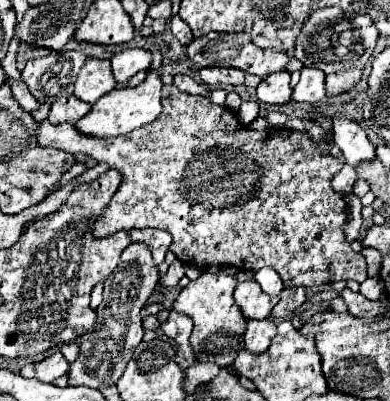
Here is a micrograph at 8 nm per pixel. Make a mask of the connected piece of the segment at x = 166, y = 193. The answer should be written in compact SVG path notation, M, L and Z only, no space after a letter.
M175 85L163 87L161 105L163 111L153 123L111 139L83 135L71 123L51 125L45 119L39 127L39 143L43 143L43 147L83 153L123 175L123 183L95 223L97 237L127 229L165 229L173 237L171 251L185 265L209 267L217 263L241 271L273 267L285 287L311 287L339 279L355 279L361 283L367 279L365 257L355 253L345 239L343 227L349 215L345 195L331 187L333 177L345 163L343 159L321 155L311 137L301 131L277 127L255 131L245 127L231 109L209 103L205 97L183 93Z

